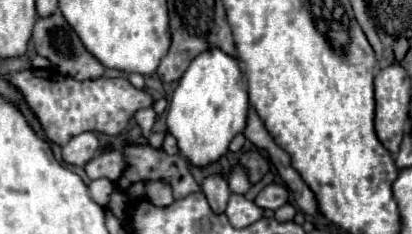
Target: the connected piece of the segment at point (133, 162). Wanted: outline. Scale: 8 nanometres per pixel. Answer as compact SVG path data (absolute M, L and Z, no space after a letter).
M126 145L124 155L128 161L128 169L116 183L116 187L122 191L126 191L128 185L134 181L152 179L168 181L174 189L174 199L182 199L188 193L200 191L200 185L194 181L182 155L168 155L162 149L154 149L150 145Z

